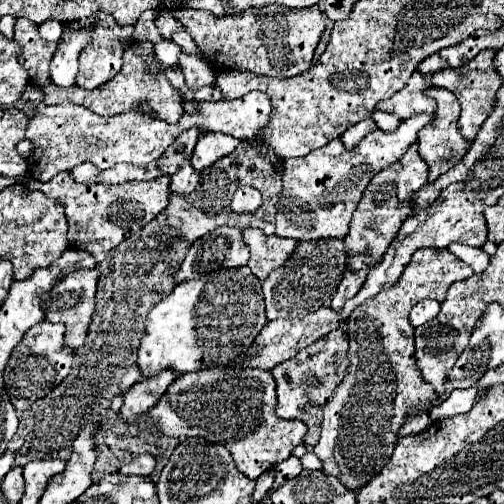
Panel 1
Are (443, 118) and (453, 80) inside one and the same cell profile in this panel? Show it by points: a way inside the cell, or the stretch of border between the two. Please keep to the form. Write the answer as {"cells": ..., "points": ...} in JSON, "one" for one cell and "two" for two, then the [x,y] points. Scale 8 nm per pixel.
{"cells":"two","points":[[432,86],[448,89],[448,91],[451,91],[456,96],[461,105],[457,122],[458,129],[471,142]]}

